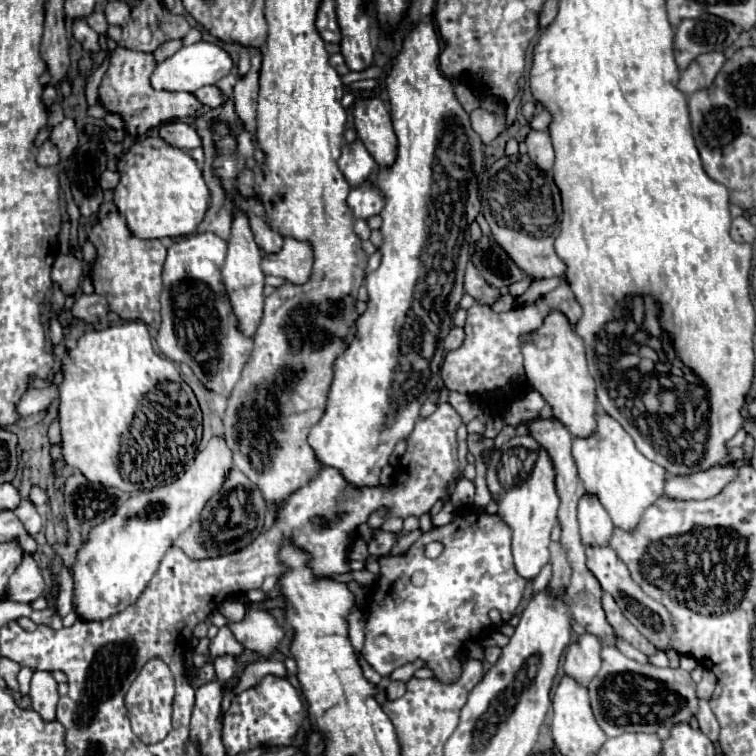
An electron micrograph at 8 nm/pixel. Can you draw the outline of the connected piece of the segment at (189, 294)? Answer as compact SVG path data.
M214 233L186 235L168 247L162 273L162 325L156 343L168 359L188 363L208 391L228 397L252 355L254 341L238 329L238 319L222 283L220 271L226 249L226 241Z

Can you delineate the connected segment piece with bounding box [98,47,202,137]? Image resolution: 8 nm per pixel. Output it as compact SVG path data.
M116 47L110 55L110 67L100 83L100 105L108 113L118 113L126 123L126 133L132 137L142 137L150 129L172 121L194 115L202 109L202 103L194 93L172 93L172 91L156 91L150 85L150 75L156 69L156 59L152 53L138 53L124 47Z

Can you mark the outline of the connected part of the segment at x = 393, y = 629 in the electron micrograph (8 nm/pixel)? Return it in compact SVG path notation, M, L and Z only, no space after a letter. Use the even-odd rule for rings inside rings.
M468 507L468 513L456 513L452 523L422 533L422 537L404 555L382 557L378 579L380 589L376 589L374 599L368 607L366 641L362 649L364 659L380 675L390 675L396 667L412 663L414 659L422 659L426 661L426 667L436 673L436 679L454 679L454 675L458 675L460 663L456 655L462 643L474 635L480 635L484 627L494 625L488 617L488 611L498 609L502 613L502 619L508 621L522 599L526 581L514 571L510 539L510 527L506 527L506 523L498 519L498 515L480 511L478 517L478 509ZM432 541L440 541L444 545L442 555L436 559L428 559L424 555L424 547Z

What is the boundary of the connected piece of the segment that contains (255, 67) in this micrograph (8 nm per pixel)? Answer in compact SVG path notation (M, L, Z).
M252 51L250 71L234 85L234 103L244 129L254 137L256 133L256 99L258 99L258 75L262 65L262 51Z

